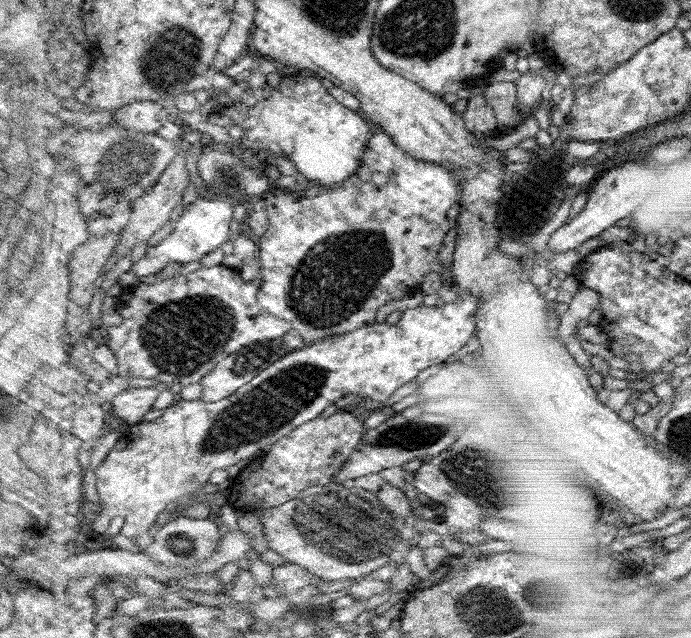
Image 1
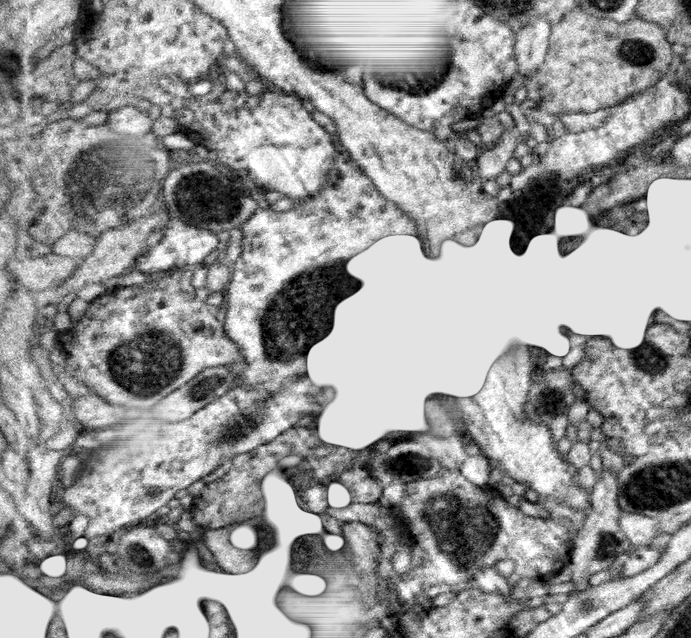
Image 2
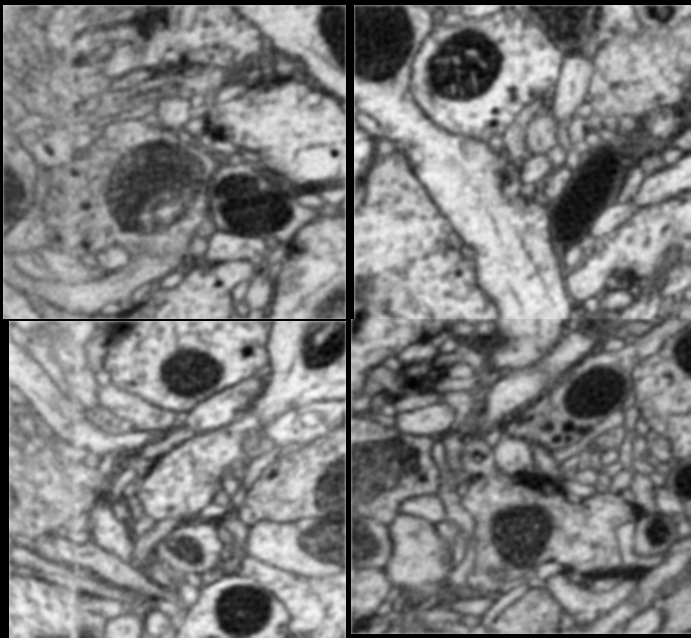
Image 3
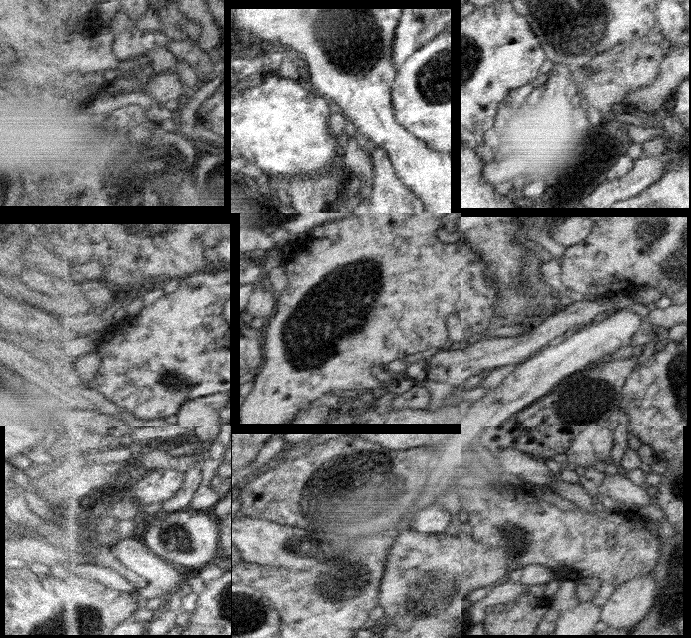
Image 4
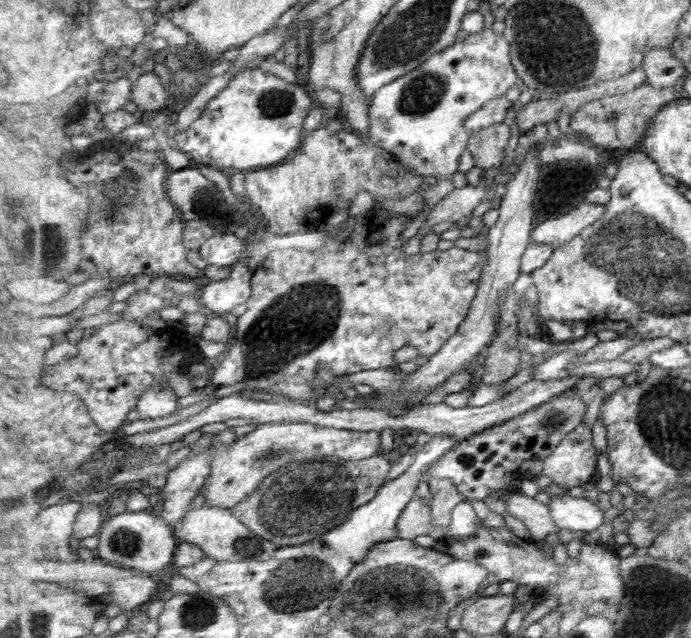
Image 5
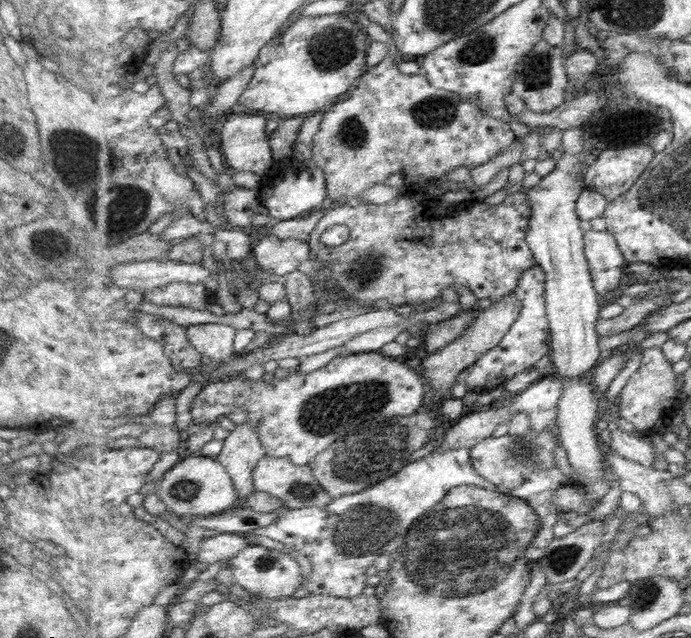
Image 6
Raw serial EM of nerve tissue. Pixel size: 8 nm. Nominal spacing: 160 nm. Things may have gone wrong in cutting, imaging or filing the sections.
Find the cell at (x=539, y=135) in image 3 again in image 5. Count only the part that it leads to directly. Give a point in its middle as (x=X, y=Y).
(x=489, y=145)

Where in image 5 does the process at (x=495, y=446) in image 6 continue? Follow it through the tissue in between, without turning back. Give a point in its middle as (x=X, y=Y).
(x=416, y=520)

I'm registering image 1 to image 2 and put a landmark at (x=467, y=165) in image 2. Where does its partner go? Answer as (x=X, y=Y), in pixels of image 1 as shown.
(x=484, y=131)

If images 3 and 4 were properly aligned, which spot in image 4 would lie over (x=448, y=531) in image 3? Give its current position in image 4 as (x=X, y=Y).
(x=444, y=545)

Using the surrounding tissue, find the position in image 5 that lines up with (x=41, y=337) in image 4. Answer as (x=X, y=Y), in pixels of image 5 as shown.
(x=9, y=330)

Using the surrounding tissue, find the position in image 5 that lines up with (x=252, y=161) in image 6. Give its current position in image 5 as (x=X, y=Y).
(x=187, y=212)

